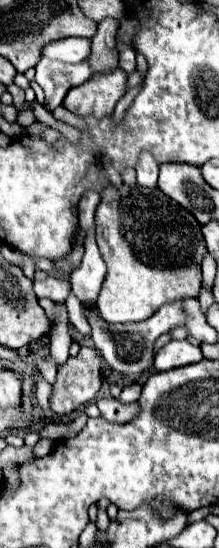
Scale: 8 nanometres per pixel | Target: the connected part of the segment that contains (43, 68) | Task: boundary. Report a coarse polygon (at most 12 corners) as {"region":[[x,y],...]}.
{"region":[[43,57],[35,81],[49,111],[69,89],[93,77],[89,61],[63,63]]}

